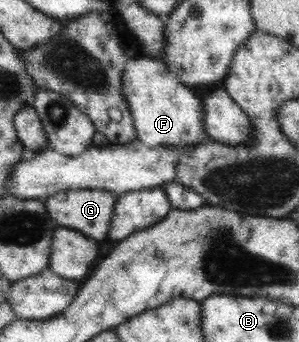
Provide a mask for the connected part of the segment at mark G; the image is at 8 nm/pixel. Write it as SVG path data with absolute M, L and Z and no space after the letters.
M77 189L72 191L57 191L47 197L43 202L48 215L59 226L75 228L89 238L105 240L109 232L111 217L114 213L115 203L119 195L101 189Z

